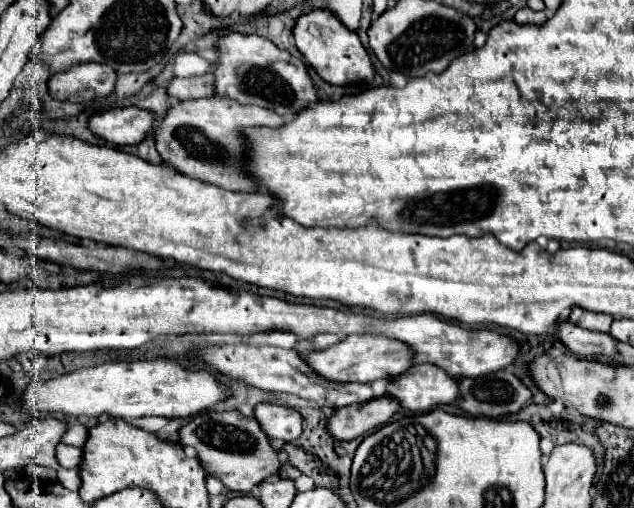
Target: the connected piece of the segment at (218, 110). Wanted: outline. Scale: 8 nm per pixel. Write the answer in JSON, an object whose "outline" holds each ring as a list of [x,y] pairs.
{"outline":[[[210,97],[210,99],[190,99],[176,101],[168,107],[162,125],[154,131],[156,151],[164,161],[168,161],[176,171],[204,181],[214,183],[216,187],[228,191],[258,191],[254,181],[242,171],[244,149],[240,141],[240,131],[244,127],[266,125],[280,127],[284,119],[274,111],[266,111],[254,105],[234,103],[234,99],[226,97]]]}

